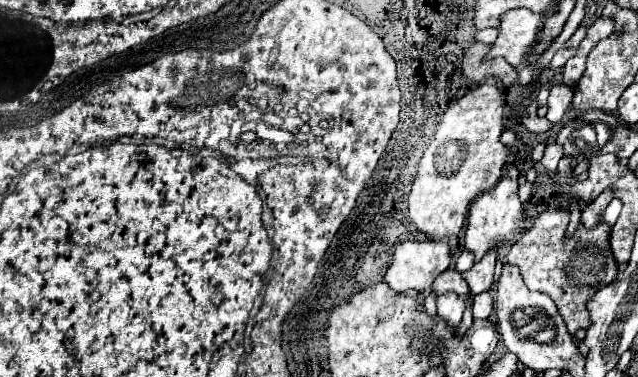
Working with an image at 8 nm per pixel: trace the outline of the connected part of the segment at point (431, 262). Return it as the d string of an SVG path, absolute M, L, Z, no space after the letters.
M407 241L395 249L385 273L385 283L397 291L425 291L435 277L451 265L451 253L443 241Z

